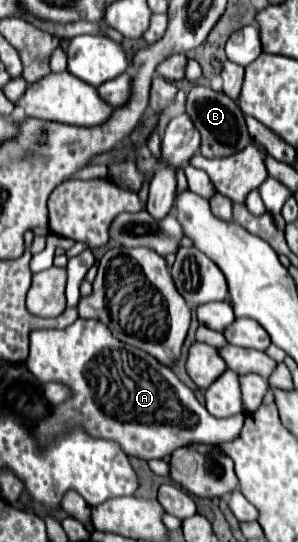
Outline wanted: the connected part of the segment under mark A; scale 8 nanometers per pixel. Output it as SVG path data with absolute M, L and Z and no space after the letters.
M77 318L71 326L63 330L33 330L31 332L31 352L27 358L29 372L39 382L63 382L71 388L73 396L55 408L55 414L37 426L37 438L41 444L51 442L59 432L73 424L81 424L91 436L115 440L129 456L137 456L143 460L151 458L169 458L173 450L189 446L189 444L223 444L233 440L243 428L243 414L231 418L215 418L207 412L205 406L199 404L195 394L179 382L179 378L171 372L169 366L161 364L157 358L123 344L117 340L105 324L97 320Z

